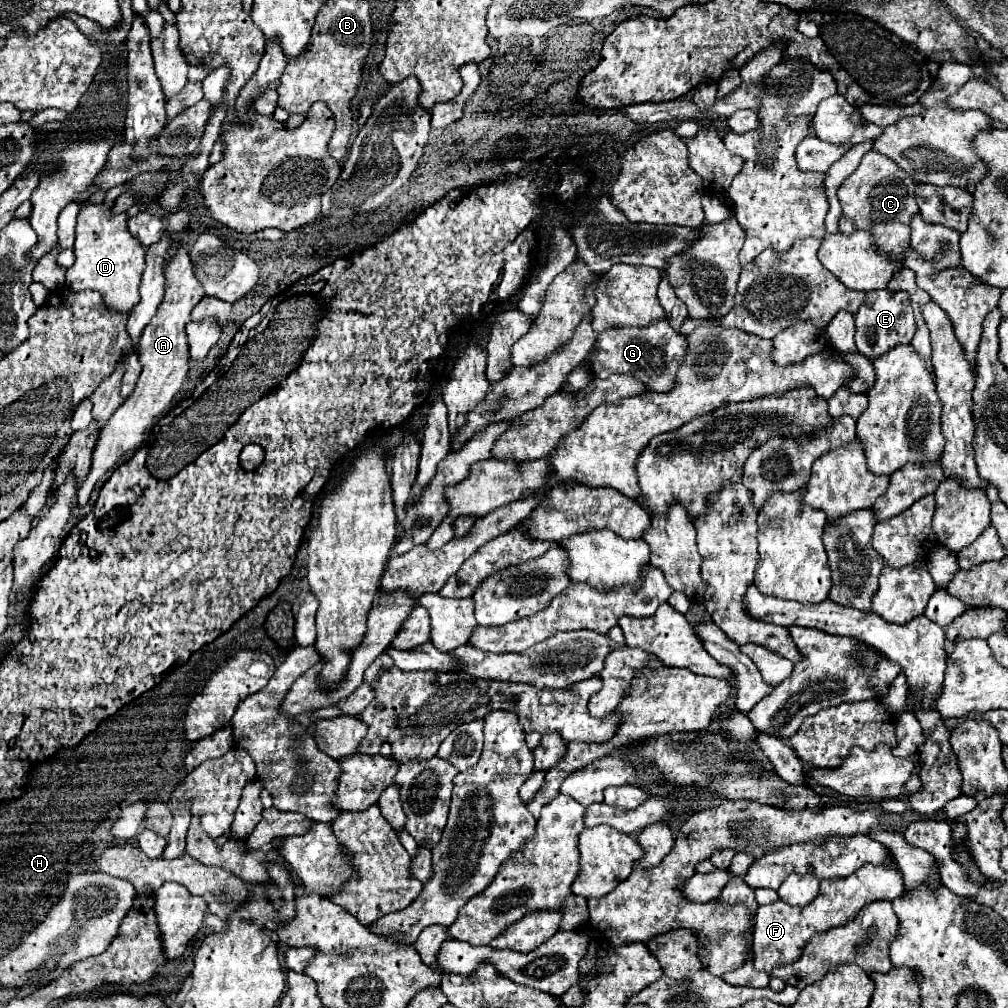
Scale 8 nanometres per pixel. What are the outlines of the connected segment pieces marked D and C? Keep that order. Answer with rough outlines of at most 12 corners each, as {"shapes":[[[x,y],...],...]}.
{"shapes":[[[83,204],[73,292],[95,290],[109,310],[139,302],[145,248],[127,214]],[[867,152],[839,186],[843,216],[905,268],[915,180]]]}

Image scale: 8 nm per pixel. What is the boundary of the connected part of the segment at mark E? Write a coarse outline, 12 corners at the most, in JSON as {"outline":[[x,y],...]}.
{"outline":[[867,292],[855,314],[867,358],[909,344],[915,318],[907,292]]}

